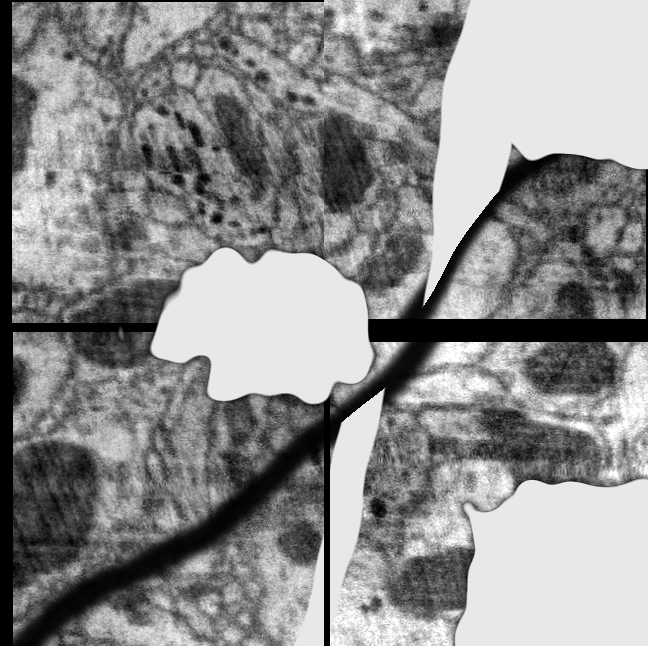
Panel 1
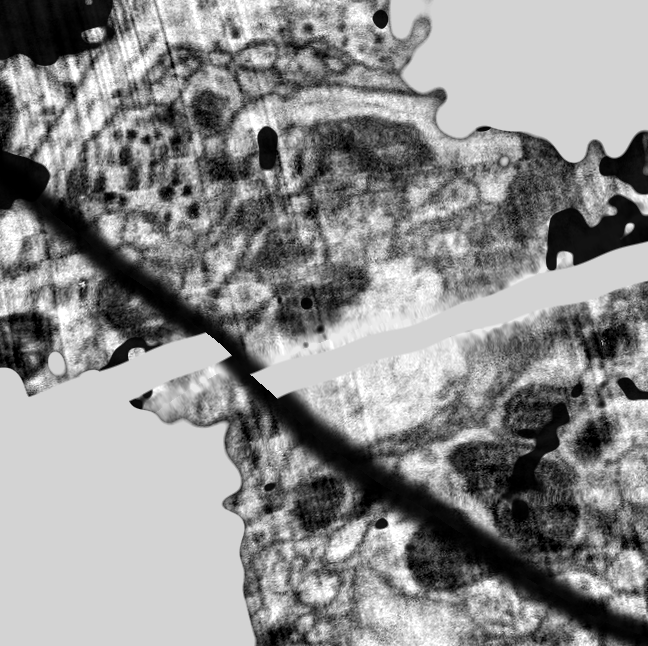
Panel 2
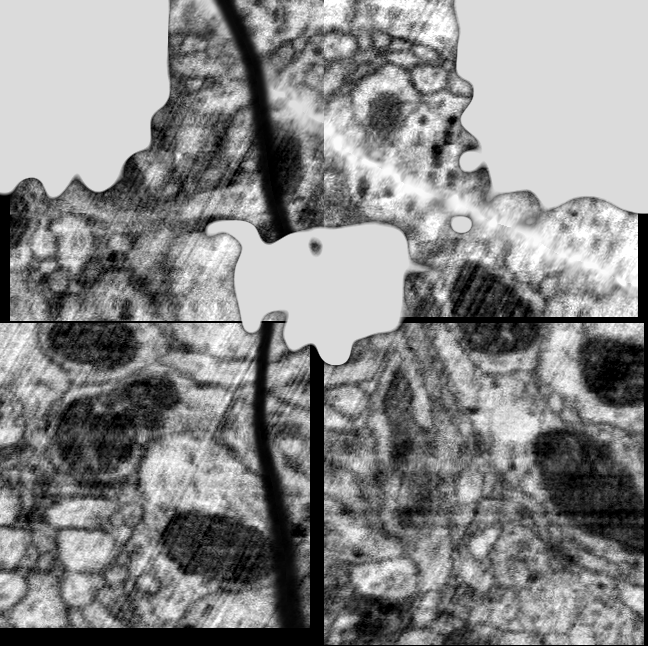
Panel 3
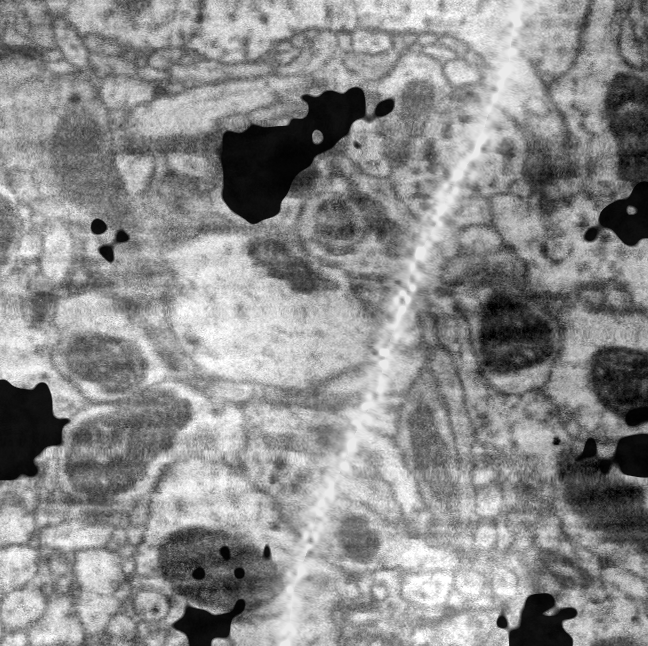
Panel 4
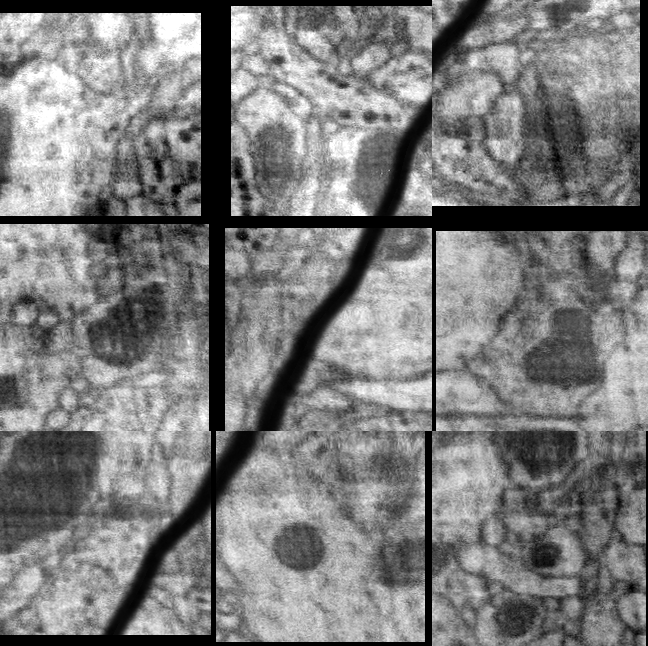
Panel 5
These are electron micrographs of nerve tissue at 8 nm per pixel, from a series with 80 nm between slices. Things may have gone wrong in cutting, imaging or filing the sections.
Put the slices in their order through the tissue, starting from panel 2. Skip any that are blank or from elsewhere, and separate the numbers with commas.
2, 4, 3, 1, 5

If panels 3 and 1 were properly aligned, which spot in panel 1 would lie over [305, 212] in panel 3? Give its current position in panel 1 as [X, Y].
[324, 226]

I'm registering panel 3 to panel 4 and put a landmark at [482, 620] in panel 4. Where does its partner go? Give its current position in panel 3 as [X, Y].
[453, 610]

